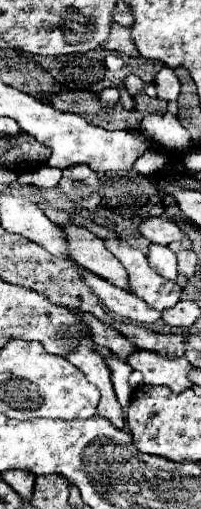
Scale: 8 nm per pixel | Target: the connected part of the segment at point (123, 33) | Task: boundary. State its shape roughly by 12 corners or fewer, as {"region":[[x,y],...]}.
{"region":[[112,25],[104,49],[128,57],[138,55],[130,29]]}

